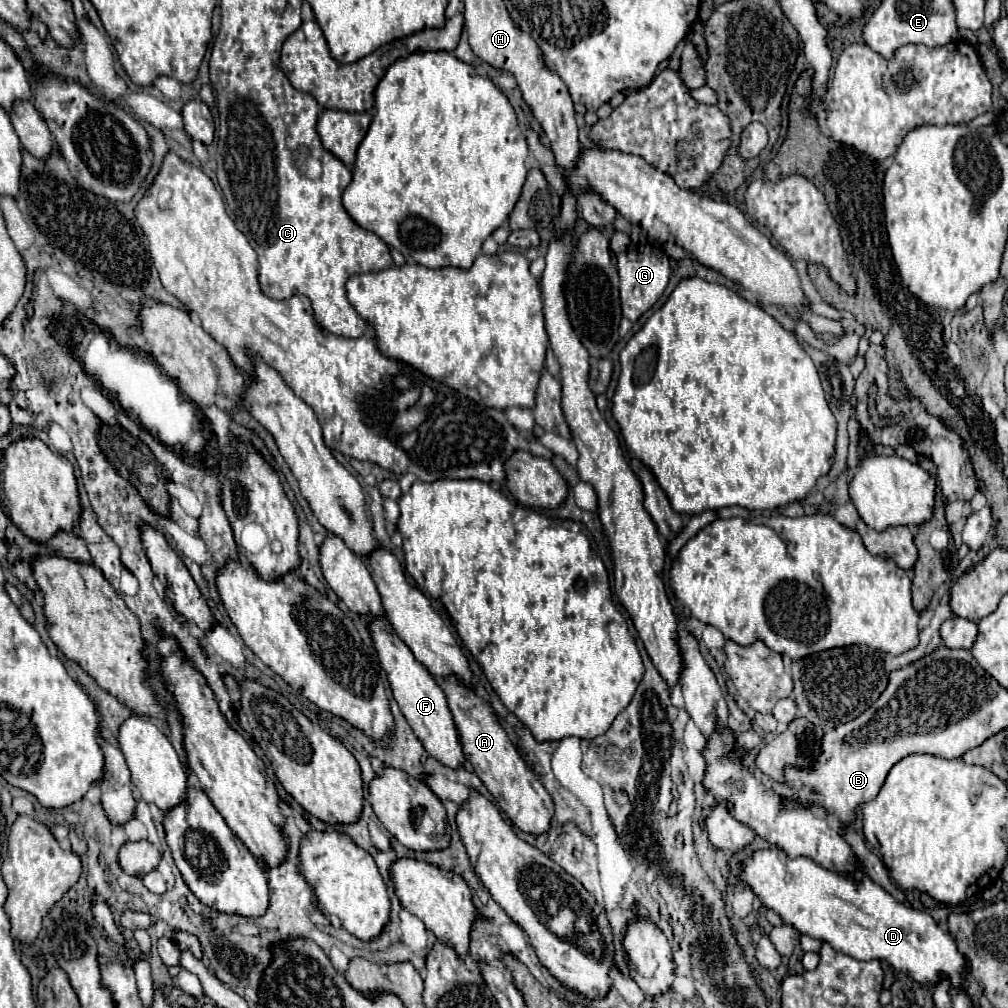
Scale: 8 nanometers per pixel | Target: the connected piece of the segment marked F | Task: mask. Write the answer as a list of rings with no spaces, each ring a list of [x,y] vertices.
[[[378,615],[370,621],[370,635],[372,635],[374,647],[376,647],[378,659],[384,667],[384,671],[388,673],[388,681],[390,681],[394,699],[400,705],[400,711],[404,713],[406,721],[410,723],[410,727],[414,729],[418,739],[424,743],[426,751],[452,769],[462,765],[466,759],[462,753],[458,731],[454,727],[454,719],[446,705],[446,695],[440,689],[440,685],[436,683],[436,677],[414,657],[414,653],[396,635],[396,631],[392,629],[390,621],[384,615]]]

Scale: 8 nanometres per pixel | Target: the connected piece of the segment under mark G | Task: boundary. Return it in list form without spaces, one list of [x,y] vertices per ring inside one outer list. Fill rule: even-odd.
[[[638,247],[632,251],[618,253],[618,273],[620,273],[620,301],[622,313],[630,321],[636,321],[644,311],[648,311],[664,293],[670,279],[670,259],[666,253],[648,247]]]

